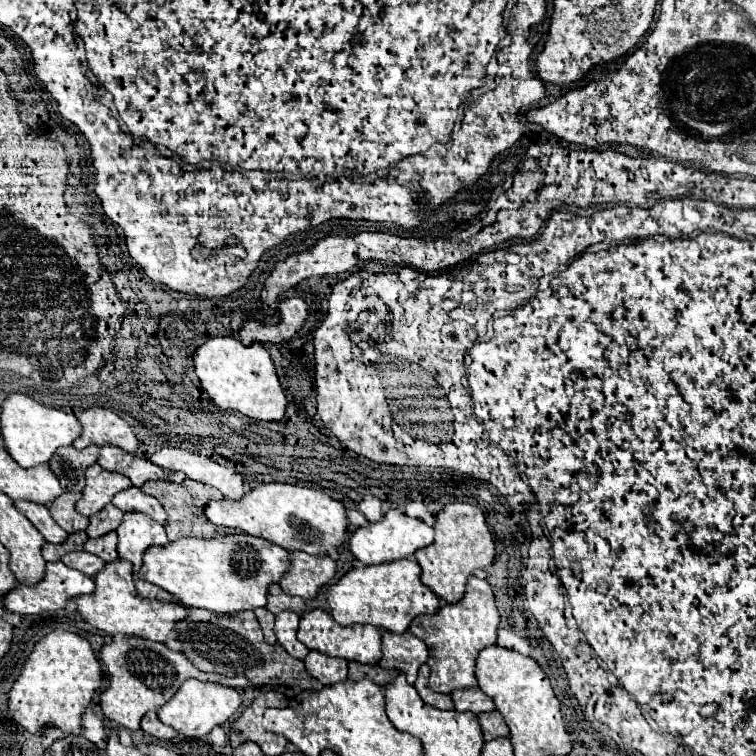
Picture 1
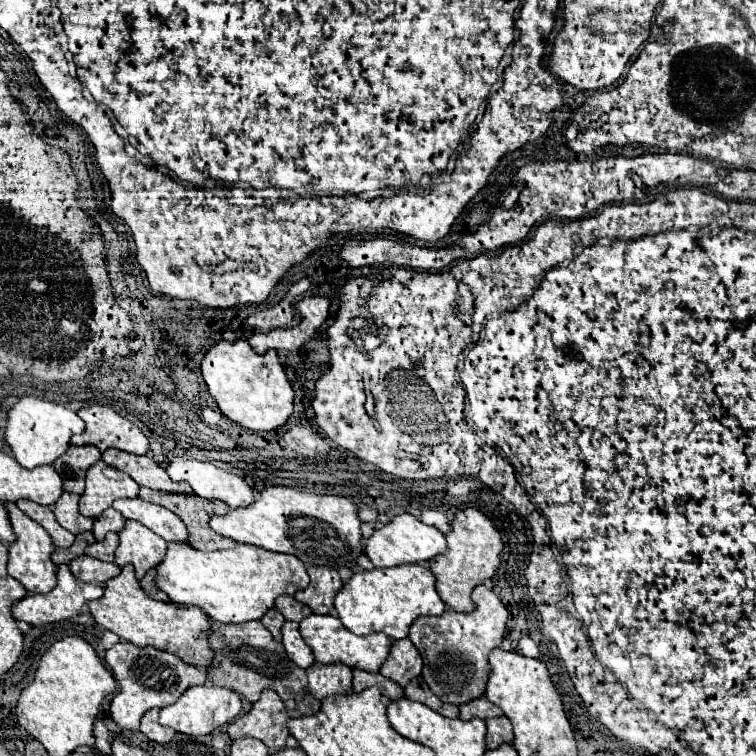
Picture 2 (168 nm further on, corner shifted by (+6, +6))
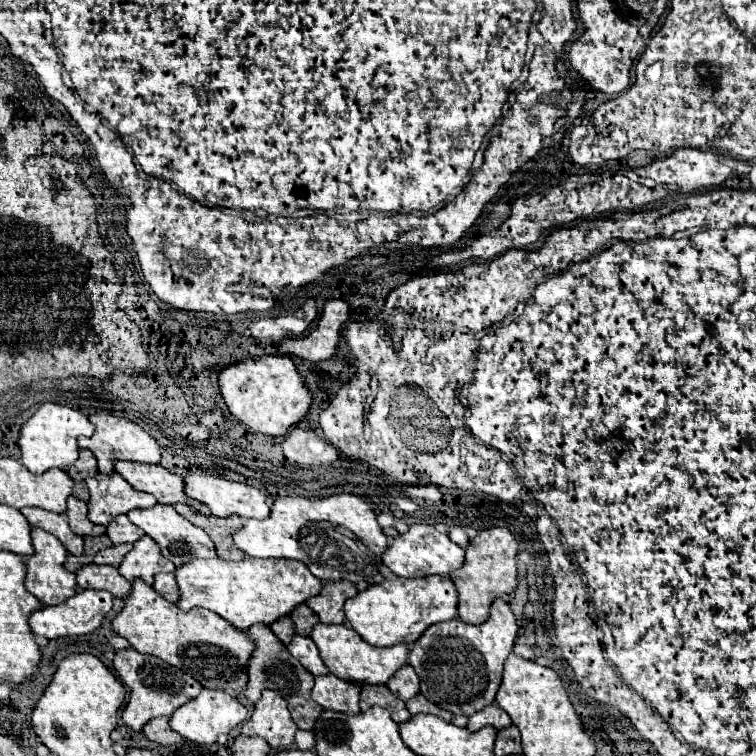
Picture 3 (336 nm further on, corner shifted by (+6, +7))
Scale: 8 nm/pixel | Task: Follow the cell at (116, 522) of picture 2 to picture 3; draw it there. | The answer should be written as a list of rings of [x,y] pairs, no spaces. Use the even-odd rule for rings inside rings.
[[[124,514],[116,516],[116,520],[112,520],[112,524],[106,526],[106,536],[110,538],[112,544],[120,544],[120,542],[136,542],[140,536],[144,536],[144,532],[140,532],[140,528],[136,528],[136,524],[132,524]]]

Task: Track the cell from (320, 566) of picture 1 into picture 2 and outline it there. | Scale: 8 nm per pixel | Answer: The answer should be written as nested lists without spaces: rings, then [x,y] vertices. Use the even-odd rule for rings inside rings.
[[[308,567],[308,575],[310,575],[308,589],[296,593],[294,597],[300,603],[308,605],[312,613],[328,615],[334,607],[336,593],[344,585],[342,579],[336,569],[324,569],[324,567]]]

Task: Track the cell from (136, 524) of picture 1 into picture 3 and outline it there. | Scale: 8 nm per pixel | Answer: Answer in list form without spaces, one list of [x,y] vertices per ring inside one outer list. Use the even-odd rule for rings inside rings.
[[[142,536],[140,540],[136,540],[136,544],[128,552],[128,556],[124,556],[118,570],[130,582],[134,578],[140,578],[146,584],[152,584],[154,574],[158,574],[158,572],[174,572],[174,568],[176,566],[168,558],[162,556],[160,546],[150,536]]]

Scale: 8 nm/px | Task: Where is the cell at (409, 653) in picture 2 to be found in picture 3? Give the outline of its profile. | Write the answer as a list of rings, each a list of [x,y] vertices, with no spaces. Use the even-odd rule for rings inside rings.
[[[404,664],[404,668],[400,668],[400,672],[396,672],[396,676],[392,676],[392,680],[388,680],[386,684],[400,700],[410,700],[412,696],[418,694],[418,676],[414,672],[414,668],[410,664]]]

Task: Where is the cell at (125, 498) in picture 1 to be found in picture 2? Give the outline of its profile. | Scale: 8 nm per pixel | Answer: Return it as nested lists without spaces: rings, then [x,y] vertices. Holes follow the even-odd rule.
[[[120,499],[114,505],[116,511],[120,511],[126,519],[138,521],[152,529],[156,535],[160,535],[168,543],[182,543],[188,545],[188,529],[182,523],[178,515],[172,515],[168,509],[160,505],[146,503],[142,499]]]

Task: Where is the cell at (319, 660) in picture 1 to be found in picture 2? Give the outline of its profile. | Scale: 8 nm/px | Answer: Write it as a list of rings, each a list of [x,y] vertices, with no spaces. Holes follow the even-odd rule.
[[[314,663],[310,669],[306,669],[306,673],[308,673],[306,691],[316,699],[352,693],[352,669],[348,669],[346,665]]]

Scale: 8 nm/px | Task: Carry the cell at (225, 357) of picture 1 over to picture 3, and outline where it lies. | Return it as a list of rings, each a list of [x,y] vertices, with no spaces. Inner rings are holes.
[[[258,356],[226,364],[218,374],[218,386],[228,410],[250,430],[268,436],[284,436],[292,424],[306,416],[312,402],[290,356]]]

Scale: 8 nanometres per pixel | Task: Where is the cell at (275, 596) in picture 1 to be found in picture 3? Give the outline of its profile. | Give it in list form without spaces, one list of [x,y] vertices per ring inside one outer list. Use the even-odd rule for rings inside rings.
[[[298,604],[298,606],[294,608],[294,612],[290,614],[290,618],[292,618],[292,622],[294,622],[296,634],[302,634],[302,636],[304,636],[304,634],[310,636],[314,624],[318,624],[318,616],[316,616],[306,604]]]

